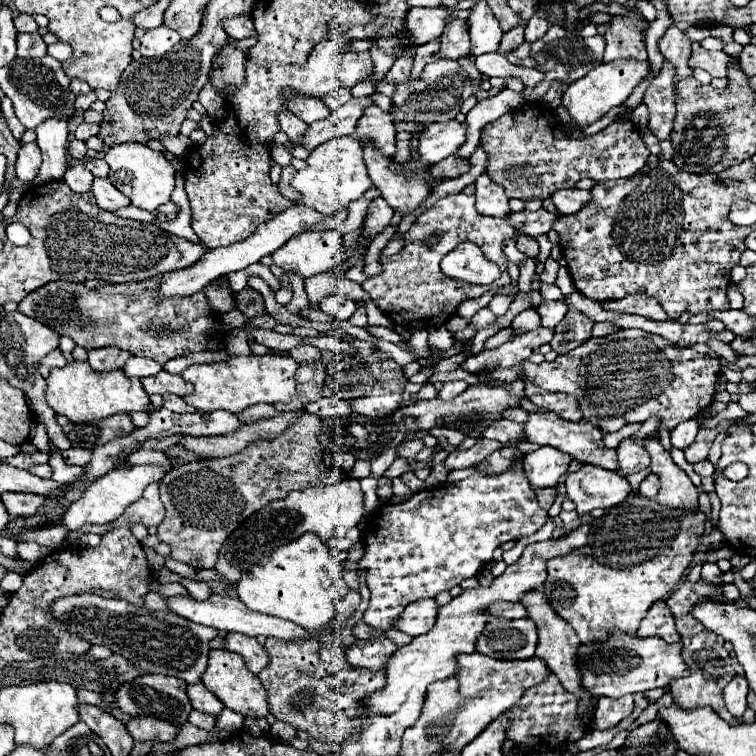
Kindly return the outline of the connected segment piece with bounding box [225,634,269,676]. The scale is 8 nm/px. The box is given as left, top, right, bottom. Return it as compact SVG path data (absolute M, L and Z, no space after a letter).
M229 634L225 648L229 652L241 654L249 672L253 672L255 676L269 664L269 654L257 642L257 638L251 638L251 636L245 636L245 634Z

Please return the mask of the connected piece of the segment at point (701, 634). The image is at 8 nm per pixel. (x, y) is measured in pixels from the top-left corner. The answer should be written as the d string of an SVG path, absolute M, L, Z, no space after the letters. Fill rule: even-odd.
M683 580L679 584L679 588L675 588L671 594L669 594L669 600L665 598L667 606L671 608L673 612L673 618L675 618L675 626L677 626L677 632L681 634L681 644L683 644L683 650L681 650L681 656L685 660L685 664L689 666L691 674L687 678L675 678L671 684L669 684L669 690L673 694L673 700L677 700L677 704L681 704L681 708L685 710L691 710L691 708L697 708L697 706L713 706L713 710L723 718L727 720L729 724L737 724L737 720L733 720L733 716L727 712L725 708L725 702L723 702L723 688L727 682L731 682L737 672L731 668L731 656L729 652L723 648L723 638L709 632L699 620L695 620L691 616L693 612L693 606L699 604L701 600L715 600L715 602L729 602L721 588L719 586L713 586L713 584L707 584L707 582L689 582L689 580Z

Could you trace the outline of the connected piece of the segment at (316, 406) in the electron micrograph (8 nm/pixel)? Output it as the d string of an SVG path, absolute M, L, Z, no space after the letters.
M335 396L319 398L319 400L311 402L311 404L305 404L305 410L311 412L311 414L317 414L317 416L321 416L321 418L327 418L327 416L349 416L349 414L351 414L349 402L343 400L343 406L337 406Z

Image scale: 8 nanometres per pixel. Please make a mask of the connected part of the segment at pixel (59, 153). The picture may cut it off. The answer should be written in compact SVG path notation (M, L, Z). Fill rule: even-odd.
M49 118L35 128L35 134L37 134L37 144L43 152L43 164L33 184L45 184L45 182L63 178L65 168L67 168L65 164L67 134L69 134L67 122L59 118Z

